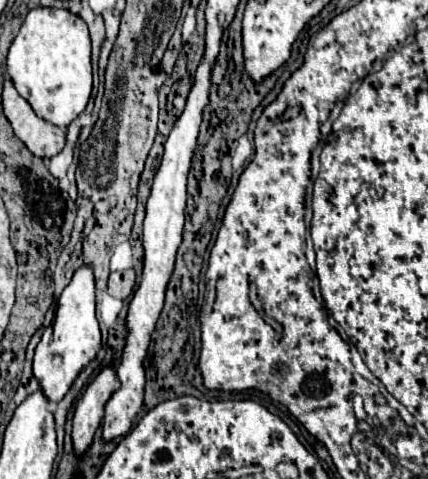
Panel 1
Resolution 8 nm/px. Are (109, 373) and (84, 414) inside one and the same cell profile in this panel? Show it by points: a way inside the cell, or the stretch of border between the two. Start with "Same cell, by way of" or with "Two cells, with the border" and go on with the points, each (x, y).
Same cell, by way of (92, 393)

